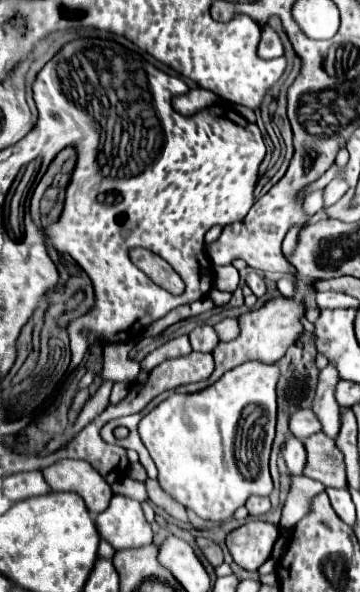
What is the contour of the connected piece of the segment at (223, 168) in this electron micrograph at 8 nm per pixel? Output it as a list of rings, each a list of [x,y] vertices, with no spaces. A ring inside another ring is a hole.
[[[71,41],[39,75],[71,75],[71,121],[79,121],[79,143],[75,143],[79,157],[67,187],[63,215],[49,229],[37,231],[41,239],[49,237],[57,251],[69,253],[85,269],[95,287],[93,307],[87,315],[77,317],[75,331],[69,331],[71,359],[77,367],[87,355],[87,341],[81,335],[83,329],[89,329],[101,341],[133,343],[137,341],[137,331],[141,327],[165,317],[179,305],[201,299],[210,290],[214,271],[204,252],[203,237],[213,225],[225,227],[233,221],[241,221],[253,207],[253,191],[259,177],[259,165],[265,157],[265,143],[259,127],[245,121],[233,107],[215,104],[193,115],[177,113],[171,99],[185,95],[189,91],[187,83],[159,71],[139,53],[123,49],[123,45],[115,41]],[[133,247],[145,247],[155,255],[165,257],[183,279],[185,293],[175,297],[139,271],[127,257],[127,251]]]

